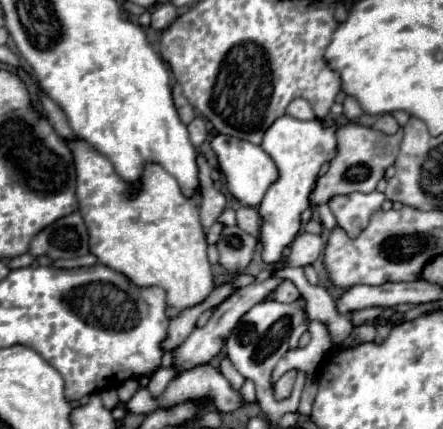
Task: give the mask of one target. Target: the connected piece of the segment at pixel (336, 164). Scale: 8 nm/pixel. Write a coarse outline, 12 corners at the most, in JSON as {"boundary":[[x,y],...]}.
{"boundary":[[337,126],[337,156],[309,194],[373,192],[395,162],[401,132]]}

